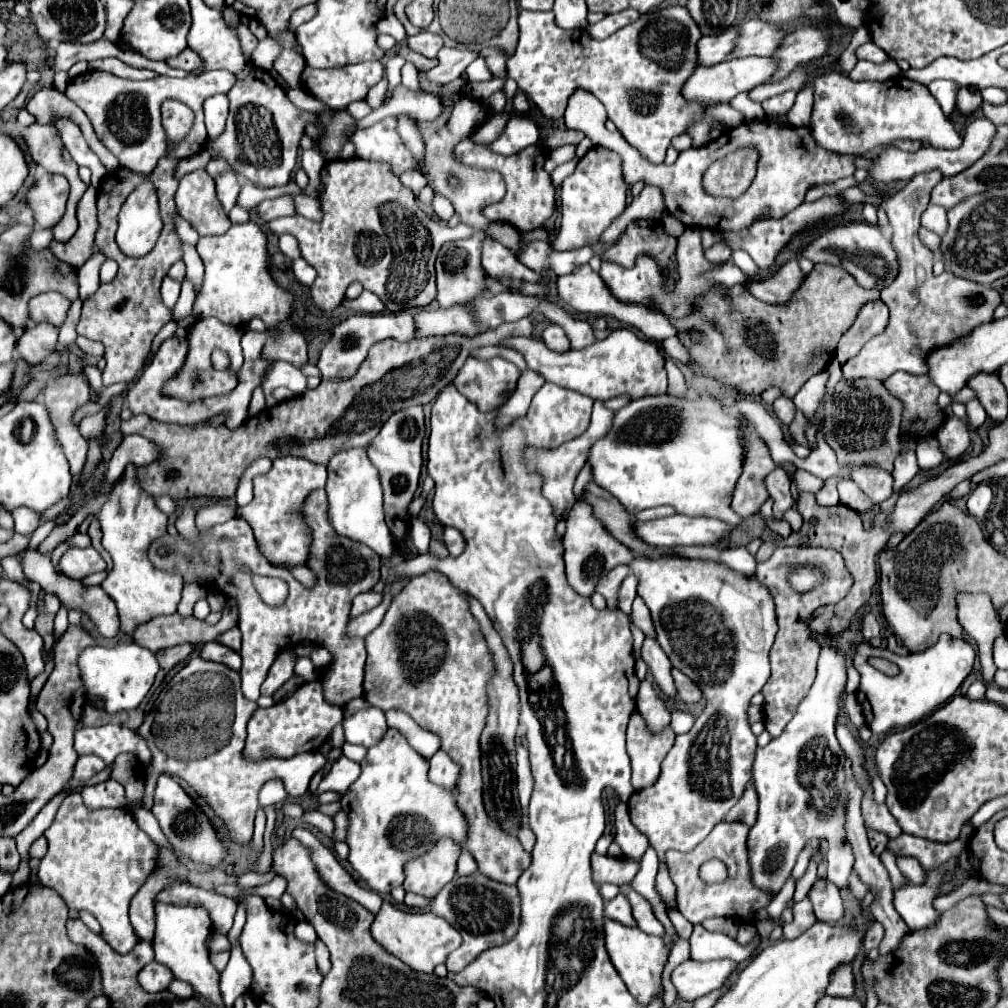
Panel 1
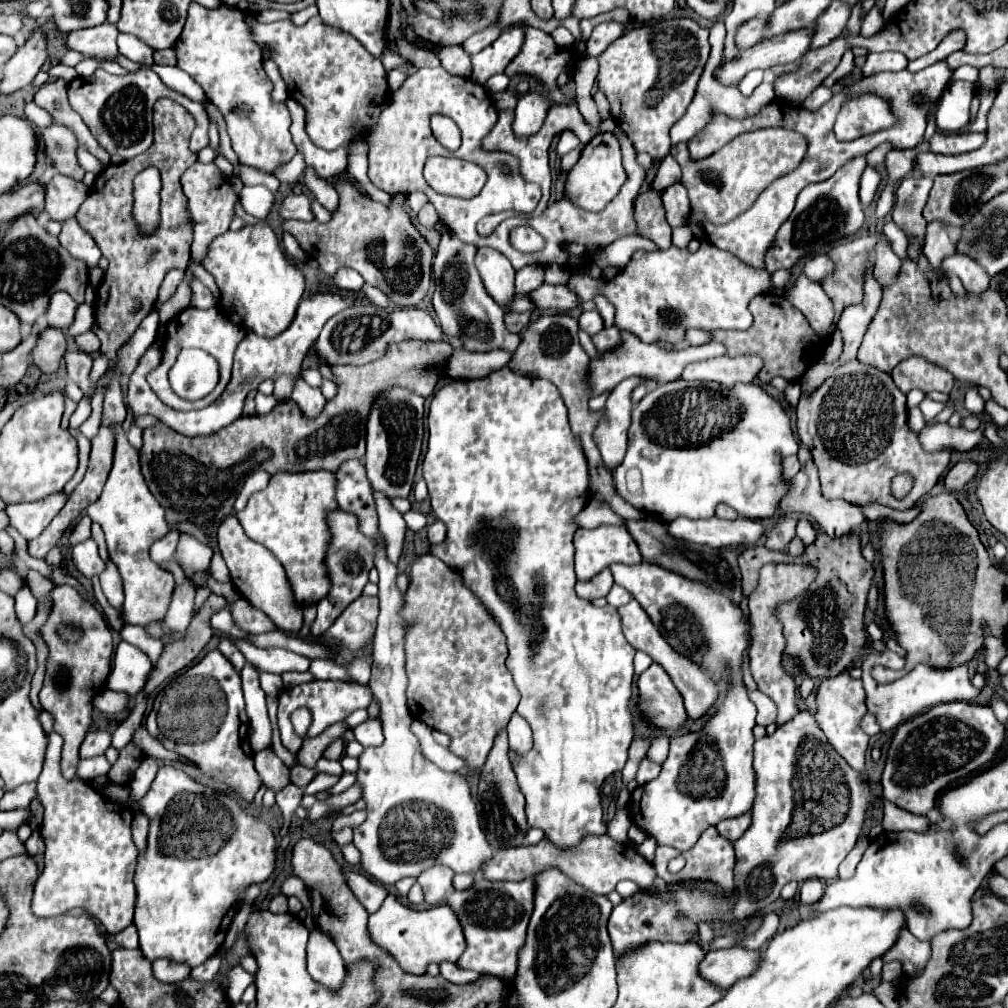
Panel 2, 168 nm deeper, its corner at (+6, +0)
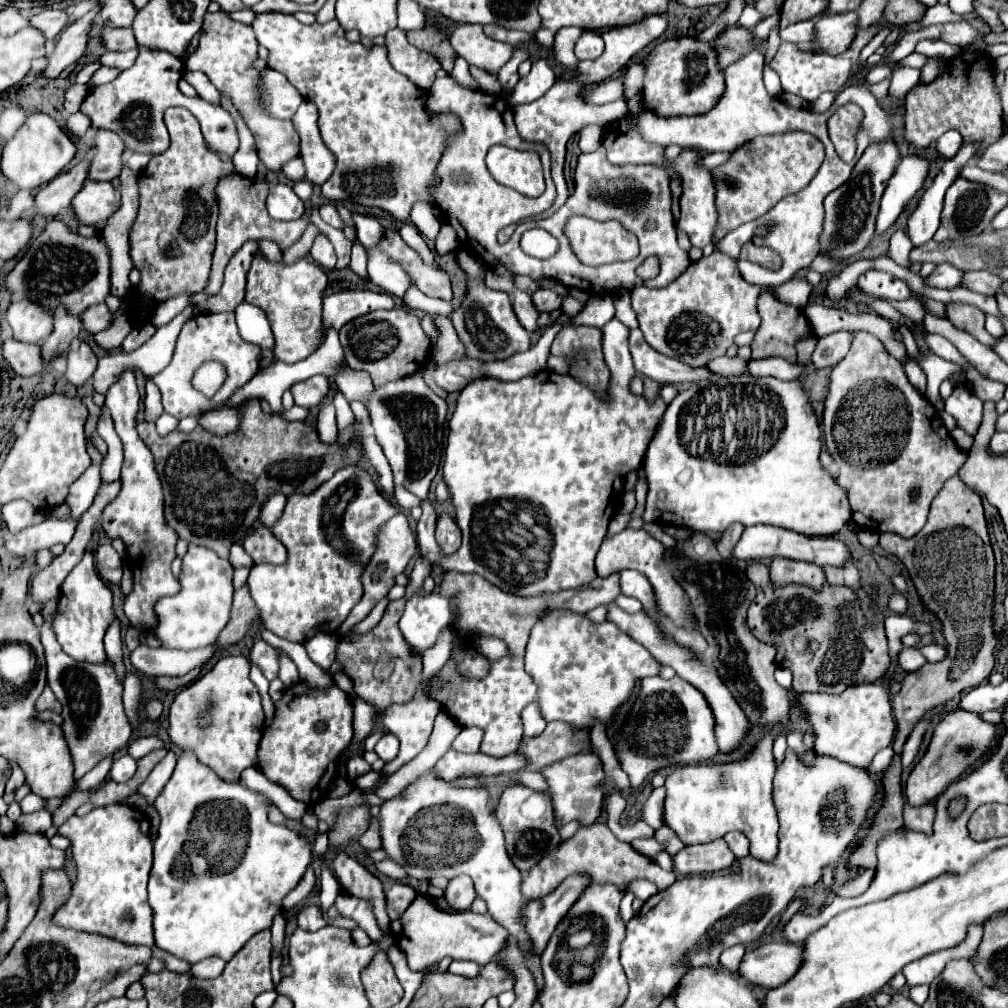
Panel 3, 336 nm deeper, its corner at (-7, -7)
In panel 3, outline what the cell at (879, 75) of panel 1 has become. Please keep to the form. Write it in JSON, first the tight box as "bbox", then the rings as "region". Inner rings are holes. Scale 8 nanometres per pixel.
{"bbox":[896,52,926,68],"region":[[[912,52],[912,54],[908,54],[904,60],[900,60],[900,62],[896,62],[896,66],[898,68],[922,68],[924,66],[924,62],[926,62],[926,56],[922,56],[922,54],[918,54],[918,52]]]}

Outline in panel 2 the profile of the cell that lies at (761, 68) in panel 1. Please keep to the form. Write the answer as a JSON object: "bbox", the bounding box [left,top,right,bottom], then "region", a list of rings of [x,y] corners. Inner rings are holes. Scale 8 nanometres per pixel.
{"bbox":[717,27,815,85],"region":[[[803,27],[763,39],[755,47],[743,51],[739,59],[725,63],[717,73],[719,83],[737,85],[751,69],[769,69],[773,65],[799,61],[807,51],[811,51],[811,33],[815,33],[813,27]]]}

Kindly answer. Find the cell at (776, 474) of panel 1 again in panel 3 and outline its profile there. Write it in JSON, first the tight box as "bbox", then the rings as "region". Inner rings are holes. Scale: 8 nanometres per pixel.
{"bbox":[770,558,824,588],"region":[[[774,558],[770,564],[772,570],[772,584],[784,586],[790,582],[800,582],[800,584],[810,584],[814,588],[820,588],[824,582],[824,572],[812,564],[812,562],[802,562],[802,560],[790,560],[790,558]]]}

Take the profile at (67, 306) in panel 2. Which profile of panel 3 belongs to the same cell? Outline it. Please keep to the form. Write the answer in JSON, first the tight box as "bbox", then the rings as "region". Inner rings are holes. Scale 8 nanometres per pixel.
{"bbox":[80,304,112,334],"region":[[[96,304],[92,308],[86,308],[80,314],[80,320],[82,320],[84,330],[88,330],[90,334],[96,334],[96,332],[102,332],[102,330],[106,330],[110,326],[112,314],[106,308],[106,304]]]}

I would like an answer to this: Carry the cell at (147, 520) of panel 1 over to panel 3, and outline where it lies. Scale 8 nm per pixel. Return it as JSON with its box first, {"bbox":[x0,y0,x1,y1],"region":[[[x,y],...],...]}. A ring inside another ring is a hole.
{"bbox":[102,372,180,632],"region":[[[124,372],[120,380],[108,390],[106,396],[106,406],[112,414],[116,432],[124,444],[124,464],[122,464],[120,494],[108,508],[104,508],[102,528],[110,540],[120,538],[126,544],[128,562],[134,572],[134,590],[130,592],[130,596],[126,596],[124,612],[136,630],[148,632],[158,624],[154,604],[162,596],[180,592],[180,582],[170,572],[170,562],[176,558],[174,546],[178,542],[178,534],[174,532],[174,528],[168,526],[164,518],[162,484],[154,470],[152,452],[146,448],[146,444],[136,432],[138,404],[140,404],[140,394],[136,390],[136,378],[132,372]]]}

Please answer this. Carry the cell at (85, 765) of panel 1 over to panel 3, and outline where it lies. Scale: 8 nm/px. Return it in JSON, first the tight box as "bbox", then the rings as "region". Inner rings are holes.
{"bbox":[110,754,136,782],"region":[[[124,754],[124,756],[120,756],[120,758],[116,758],[116,760],[112,762],[110,778],[112,778],[114,782],[126,782],[128,778],[134,776],[134,772],[136,772],[136,760],[130,758],[128,754]]]}

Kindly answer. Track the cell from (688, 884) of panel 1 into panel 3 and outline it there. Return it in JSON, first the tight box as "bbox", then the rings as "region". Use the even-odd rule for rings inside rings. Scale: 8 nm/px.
{"bbox":[672,838,738,876],"region":[[[718,838],[718,840],[708,842],[708,844],[686,846],[678,854],[674,854],[672,862],[674,862],[674,868],[684,876],[718,872],[718,870],[738,866],[738,858],[728,848],[724,838]]]}

